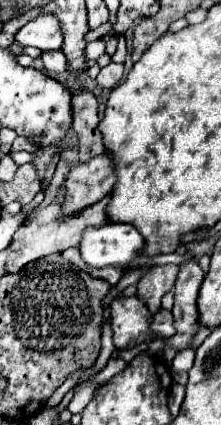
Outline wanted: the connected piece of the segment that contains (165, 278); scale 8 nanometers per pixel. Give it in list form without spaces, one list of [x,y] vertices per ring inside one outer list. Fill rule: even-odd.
[[[178,265],[150,267],[142,275],[142,279],[138,281],[138,297],[146,301],[146,305],[152,313],[156,313],[160,309],[160,301],[162,301],[164,293],[172,291],[176,277],[178,277]]]

